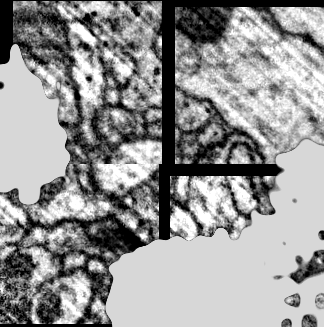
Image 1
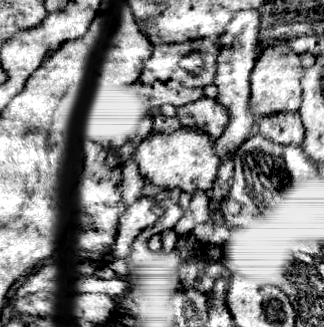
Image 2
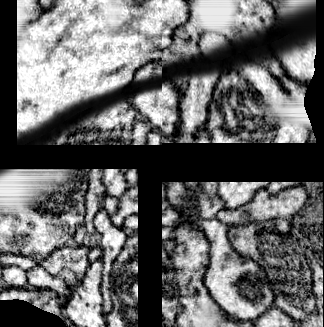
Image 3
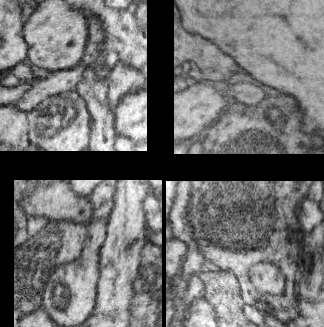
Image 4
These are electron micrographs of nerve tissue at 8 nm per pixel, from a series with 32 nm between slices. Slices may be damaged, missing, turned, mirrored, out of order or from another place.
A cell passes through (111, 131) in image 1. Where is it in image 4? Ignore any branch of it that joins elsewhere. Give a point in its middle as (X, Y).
(122, 80)

